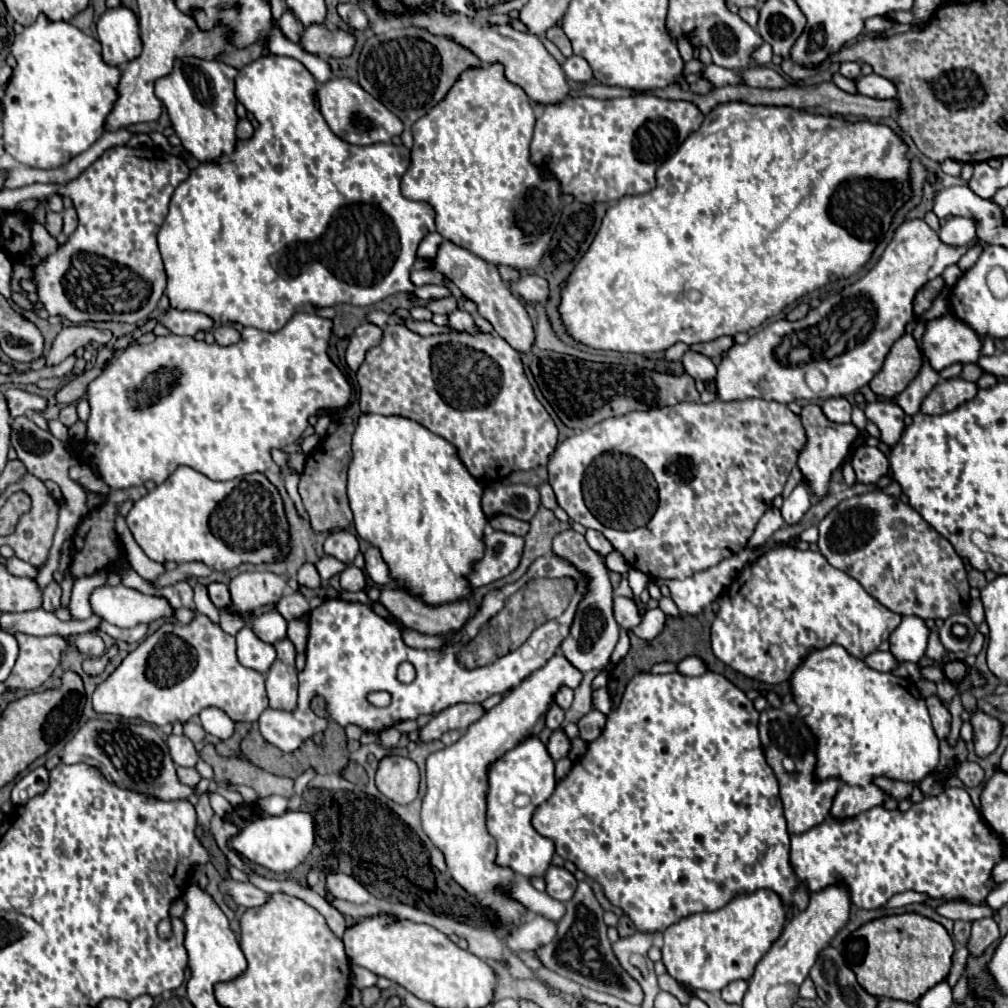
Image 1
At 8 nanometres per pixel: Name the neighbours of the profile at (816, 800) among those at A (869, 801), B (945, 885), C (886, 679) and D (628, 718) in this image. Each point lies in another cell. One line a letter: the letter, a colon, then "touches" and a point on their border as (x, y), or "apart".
A: touches (833, 797)
B: touches (810, 828)
C: touches (816, 754)
D: touches (774, 775)

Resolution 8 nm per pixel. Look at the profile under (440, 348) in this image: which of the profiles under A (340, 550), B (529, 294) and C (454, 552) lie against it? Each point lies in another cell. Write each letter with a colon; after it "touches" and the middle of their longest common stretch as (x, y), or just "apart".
A: apart
B: apart
C: touches (435, 434)

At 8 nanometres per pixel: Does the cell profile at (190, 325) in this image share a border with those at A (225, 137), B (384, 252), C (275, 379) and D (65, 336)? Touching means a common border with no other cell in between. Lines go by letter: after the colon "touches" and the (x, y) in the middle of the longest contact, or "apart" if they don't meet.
A: apart
B: touches (196, 311)
C: touches (181, 335)
D: apart

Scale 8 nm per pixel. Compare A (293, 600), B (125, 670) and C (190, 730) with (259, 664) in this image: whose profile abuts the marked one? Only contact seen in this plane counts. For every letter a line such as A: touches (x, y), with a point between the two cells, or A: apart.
A: apart
B: touches (241, 663)
C: apart

